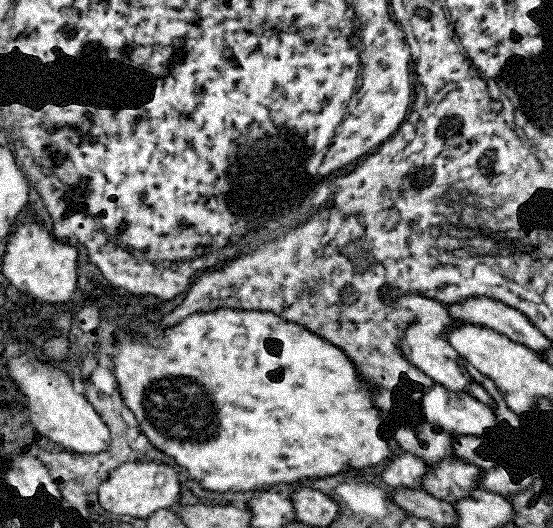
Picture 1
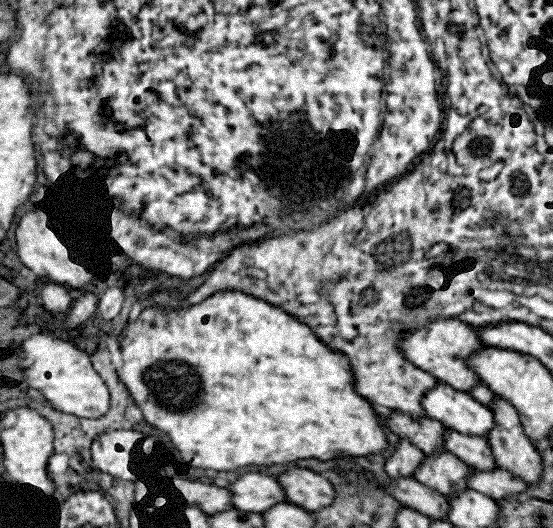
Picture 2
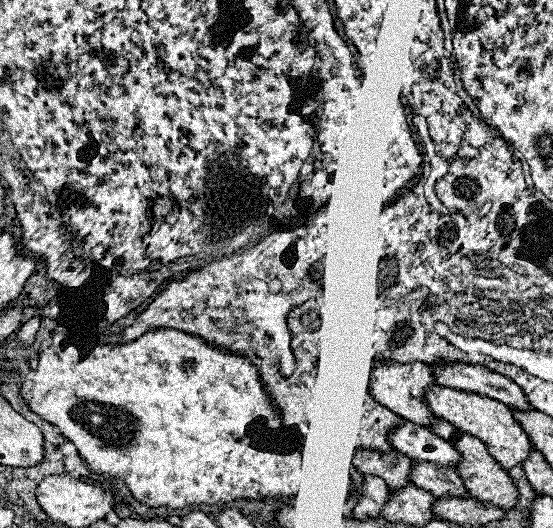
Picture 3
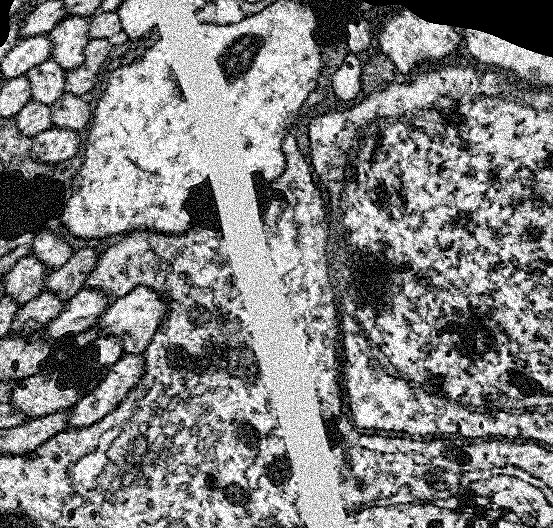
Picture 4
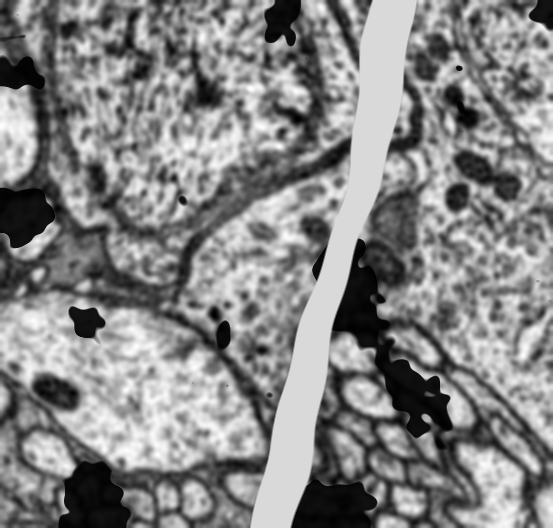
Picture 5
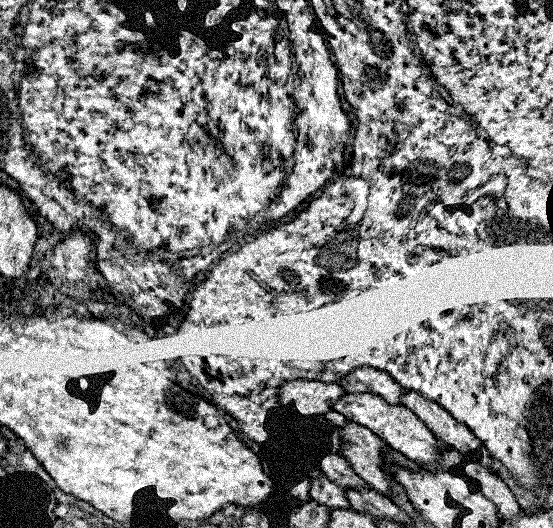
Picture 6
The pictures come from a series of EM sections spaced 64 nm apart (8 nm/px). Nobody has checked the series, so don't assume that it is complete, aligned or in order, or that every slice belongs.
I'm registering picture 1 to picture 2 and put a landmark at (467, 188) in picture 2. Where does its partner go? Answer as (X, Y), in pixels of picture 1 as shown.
(431, 162)

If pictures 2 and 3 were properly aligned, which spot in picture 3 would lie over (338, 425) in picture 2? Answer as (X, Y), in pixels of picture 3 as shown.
(273, 467)

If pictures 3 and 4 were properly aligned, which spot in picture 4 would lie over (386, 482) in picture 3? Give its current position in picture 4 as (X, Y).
(47, 274)

